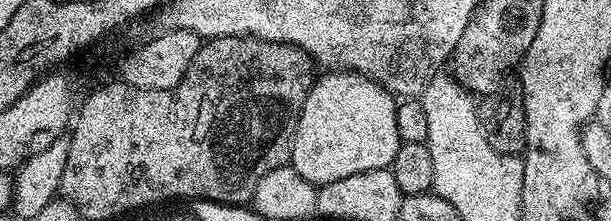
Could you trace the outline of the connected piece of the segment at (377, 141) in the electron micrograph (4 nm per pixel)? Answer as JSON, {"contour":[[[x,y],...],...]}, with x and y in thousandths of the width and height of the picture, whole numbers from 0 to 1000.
{"contour":[[[538,317],[530,335],[534,344],[520,339],[514,357],[486,538],[486,584],[480,611],[478,760],[514,842],[555,824],[555,805],[570,805],[573,787],[594,787],[594,769],[637,760],[658,647],[653,570],[646,570],[651,457],[643,421],[589,326]]]}

